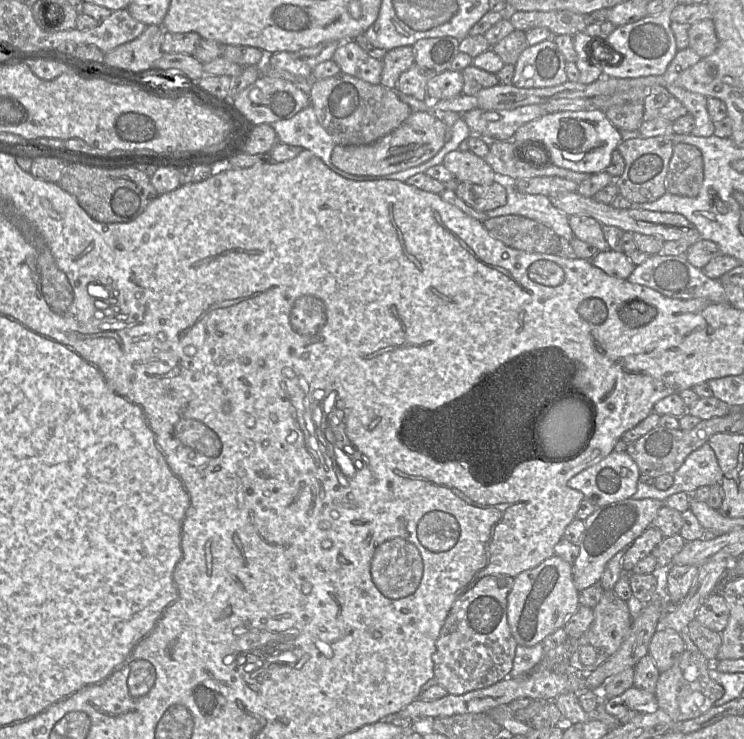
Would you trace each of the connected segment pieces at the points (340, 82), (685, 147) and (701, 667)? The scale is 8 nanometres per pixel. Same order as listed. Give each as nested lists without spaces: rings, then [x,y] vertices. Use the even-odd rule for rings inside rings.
[[[340,72],[321,80],[311,79],[307,93],[320,125],[336,145],[368,145],[398,128],[412,113],[395,89],[371,84]]]
[[[675,143],[666,175],[666,192],[695,197],[703,184],[704,166],[700,150],[687,143]]]
[[[685,650],[675,664],[659,674],[656,685],[656,707],[665,711],[675,723],[694,719],[709,711],[723,694],[723,687],[709,676],[712,665],[699,651]]]

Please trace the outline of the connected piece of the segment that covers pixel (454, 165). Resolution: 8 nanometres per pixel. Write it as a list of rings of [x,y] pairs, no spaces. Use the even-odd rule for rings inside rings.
[[[470,150],[449,152],[444,157],[442,165],[459,183],[487,185],[496,181],[496,174],[485,159],[478,157]]]

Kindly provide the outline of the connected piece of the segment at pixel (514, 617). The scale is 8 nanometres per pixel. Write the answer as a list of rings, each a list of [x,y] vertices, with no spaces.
[[[553,555],[538,566],[523,571],[514,577],[514,584],[507,597],[507,619],[512,636],[521,646],[530,647],[541,643],[548,635],[563,627],[567,618],[579,606],[579,591],[573,581],[573,565],[561,557]]]

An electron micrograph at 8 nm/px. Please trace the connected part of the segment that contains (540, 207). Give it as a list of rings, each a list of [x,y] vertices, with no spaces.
[[[506,181],[506,203],[486,212],[488,218],[504,215],[519,215],[551,228],[558,237],[569,242],[574,235],[568,223],[568,216],[555,208],[544,195],[523,194]]]

